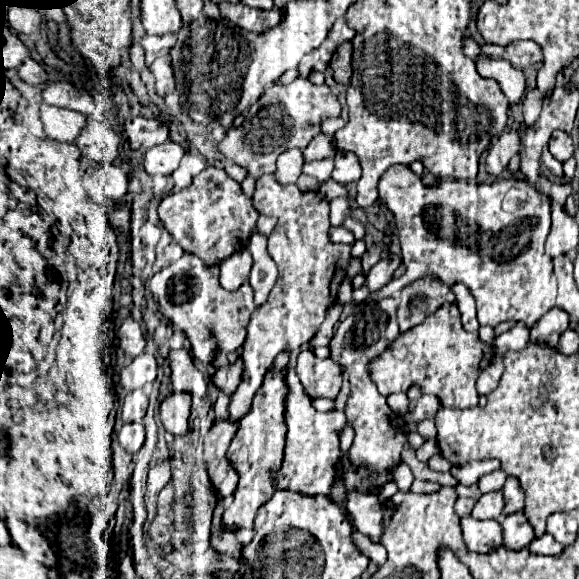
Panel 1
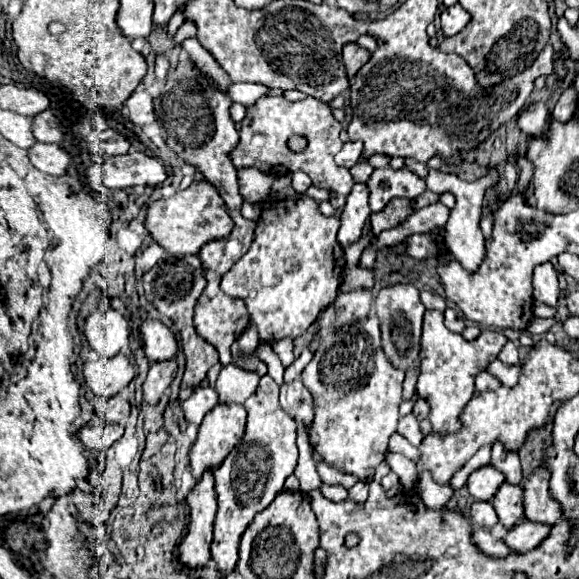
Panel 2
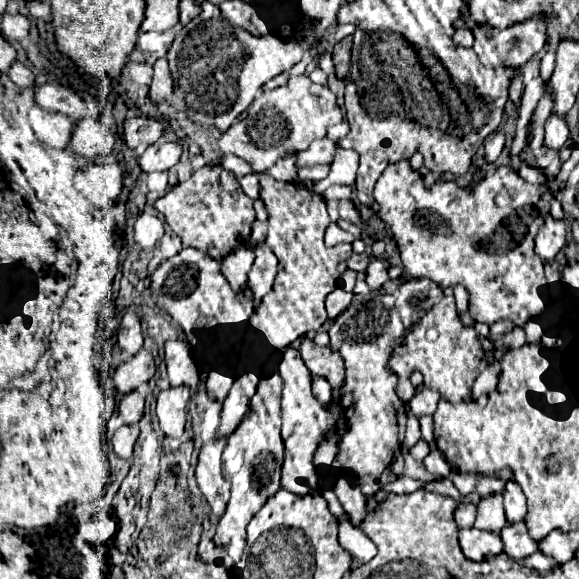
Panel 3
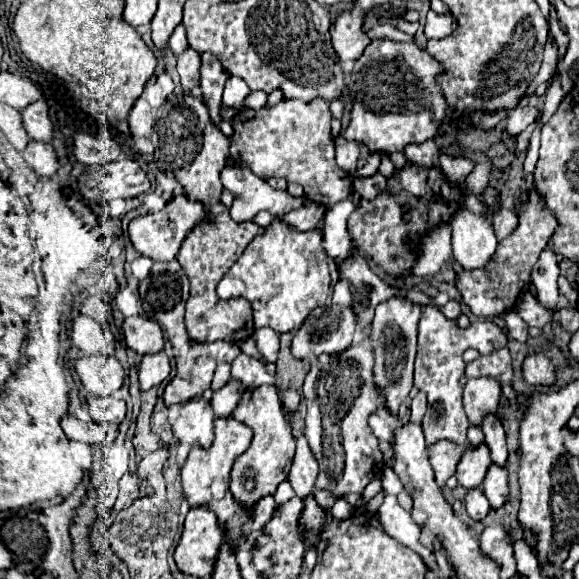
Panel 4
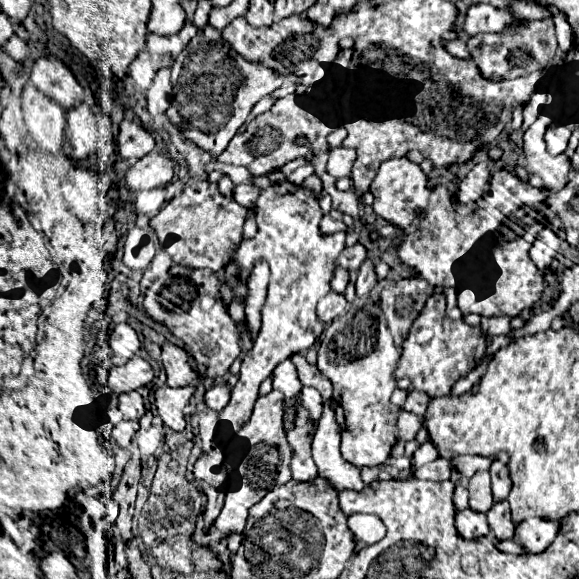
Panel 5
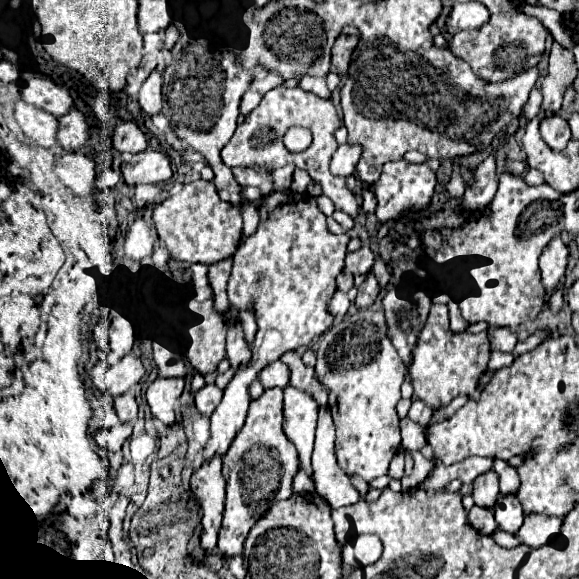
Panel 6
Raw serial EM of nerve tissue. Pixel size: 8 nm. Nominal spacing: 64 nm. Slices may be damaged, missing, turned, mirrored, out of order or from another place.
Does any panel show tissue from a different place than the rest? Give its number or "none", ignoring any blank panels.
none

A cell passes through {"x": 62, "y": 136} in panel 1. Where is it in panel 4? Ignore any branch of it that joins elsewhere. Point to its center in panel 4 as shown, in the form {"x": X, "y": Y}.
{"x": 8, "y": 119}

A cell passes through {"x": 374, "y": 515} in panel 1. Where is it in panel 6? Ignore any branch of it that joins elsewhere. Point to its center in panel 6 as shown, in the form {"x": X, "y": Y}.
{"x": 335, "y": 487}

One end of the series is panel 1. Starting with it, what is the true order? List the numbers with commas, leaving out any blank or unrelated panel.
1, 3, 5, 6, 2, 4

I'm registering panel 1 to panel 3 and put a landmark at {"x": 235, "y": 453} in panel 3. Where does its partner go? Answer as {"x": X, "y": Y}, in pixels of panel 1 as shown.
{"x": 238, "y": 451}

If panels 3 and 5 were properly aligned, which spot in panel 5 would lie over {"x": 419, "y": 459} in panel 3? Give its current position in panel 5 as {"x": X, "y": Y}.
{"x": 417, "y": 451}

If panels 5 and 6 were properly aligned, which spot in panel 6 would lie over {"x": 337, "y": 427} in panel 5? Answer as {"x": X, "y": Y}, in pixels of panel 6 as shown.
{"x": 337, "y": 436}

